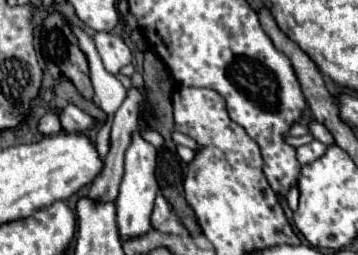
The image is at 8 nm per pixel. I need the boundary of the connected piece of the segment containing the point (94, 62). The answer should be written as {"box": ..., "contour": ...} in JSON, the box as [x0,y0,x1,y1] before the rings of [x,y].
{"box":[75,27,127,115],"contour":[[[75,27],[75,35],[79,39],[79,47],[87,53],[87,59],[89,59],[89,71],[91,71],[91,83],[95,87],[95,103],[107,113],[107,115],[115,115],[115,111],[119,109],[119,105],[123,103],[125,95],[127,95],[127,89],[123,87],[123,83],[107,73],[107,69],[103,69],[103,63],[101,63],[101,57],[95,49],[95,43],[93,39],[79,27]]]}

